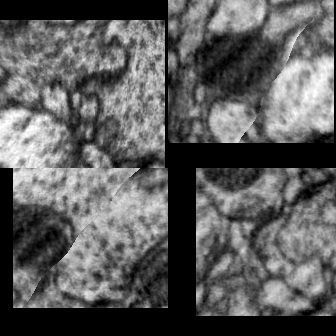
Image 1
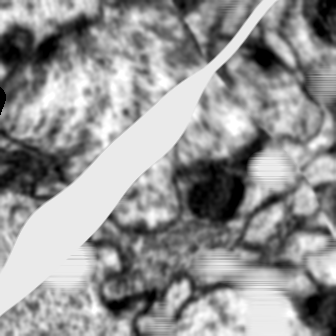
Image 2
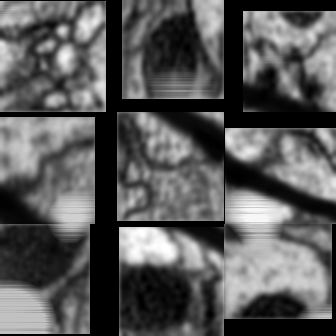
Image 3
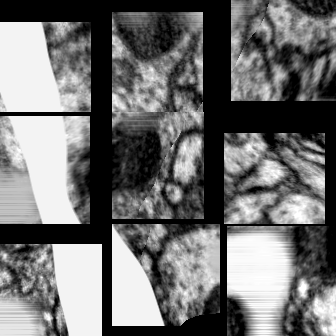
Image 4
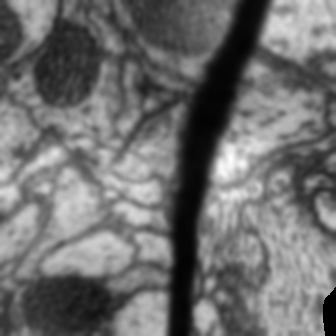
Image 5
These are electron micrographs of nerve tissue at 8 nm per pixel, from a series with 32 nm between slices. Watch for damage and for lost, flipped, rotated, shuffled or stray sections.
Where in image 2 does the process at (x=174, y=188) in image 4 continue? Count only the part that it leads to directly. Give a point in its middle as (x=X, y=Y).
(x=243, y=255)

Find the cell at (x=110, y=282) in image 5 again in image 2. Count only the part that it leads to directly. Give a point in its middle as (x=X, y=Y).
(x=290, y=279)

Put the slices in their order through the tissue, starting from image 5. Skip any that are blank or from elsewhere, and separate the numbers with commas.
5, 3, 4, 1, 2

